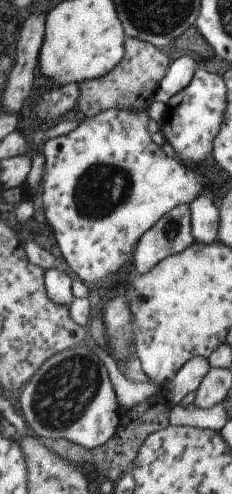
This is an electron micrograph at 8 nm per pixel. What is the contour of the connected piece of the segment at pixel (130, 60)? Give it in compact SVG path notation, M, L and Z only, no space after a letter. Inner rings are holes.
M128 38L125 43L125 57L118 66L102 77L79 85L79 115L92 117L110 108L150 108L155 101L155 91L166 77L170 65L166 49L157 48L154 44L136 38Z

